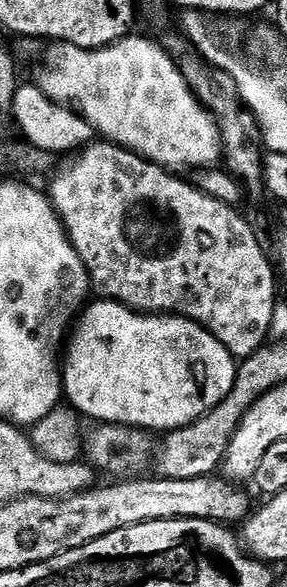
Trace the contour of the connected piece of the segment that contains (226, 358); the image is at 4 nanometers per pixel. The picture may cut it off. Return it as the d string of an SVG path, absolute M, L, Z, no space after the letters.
M94 301L79 314L62 357L64 397L85 418L171 431L209 413L234 387L237 358L197 321L145 315L127 309L121 301Z

